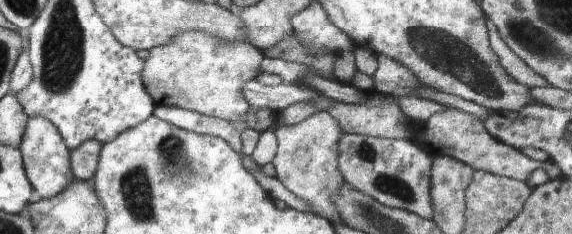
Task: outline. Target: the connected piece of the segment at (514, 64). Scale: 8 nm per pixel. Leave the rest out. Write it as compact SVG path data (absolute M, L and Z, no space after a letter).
M487 19L489 43L498 57L499 65L508 73L508 76L526 88L546 88L548 81L537 75L518 55L515 55L500 38L496 27Z

